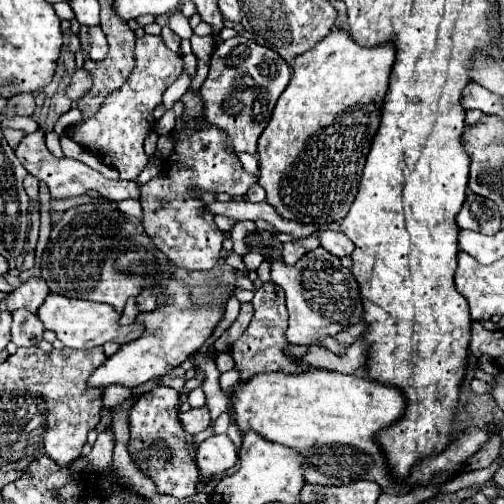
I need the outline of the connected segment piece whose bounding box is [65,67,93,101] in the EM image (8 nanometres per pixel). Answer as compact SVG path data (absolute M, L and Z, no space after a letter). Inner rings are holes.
M81 67L81 69L77 69L77 71L75 71L75 75L71 77L71 83L69 83L69 87L67 87L65 95L67 95L71 101L79 101L85 93L89 93L91 83L93 83L93 81L91 81L89 73Z

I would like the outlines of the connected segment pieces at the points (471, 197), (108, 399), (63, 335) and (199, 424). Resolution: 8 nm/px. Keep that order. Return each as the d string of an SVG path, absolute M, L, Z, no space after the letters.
M467 193L467 199L457 215L459 229L471 229L479 231L483 235L493 235L501 229L501 213L499 207L475 193Z
M107 387L103 391L103 407L113 409L113 407L117 407L119 403L123 403L129 397L131 397L131 389L125 389L125 387L117 387L117 389Z
M49 293L49 297L45 299L45 303L41 305L41 309L37 311L37 317L43 321L45 329L53 331L57 335L57 339L69 347L69 349L89 349L89 347L99 347L107 341L115 341L115 343L129 343L133 339L139 337L139 333L143 331L141 325L133 323L129 327L121 327L119 325L119 313L105 305L105 303L93 303L93 301L83 301L83 299L69 299L57 293Z
M201 407L201 409L189 409L185 413L179 413L179 423L189 435L195 435L195 433L199 433L211 425L209 409Z

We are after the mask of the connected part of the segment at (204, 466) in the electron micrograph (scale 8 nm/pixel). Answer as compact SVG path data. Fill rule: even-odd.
M225 433L213 435L197 445L195 461L199 469L199 481L209 479L231 469L237 463L237 449Z

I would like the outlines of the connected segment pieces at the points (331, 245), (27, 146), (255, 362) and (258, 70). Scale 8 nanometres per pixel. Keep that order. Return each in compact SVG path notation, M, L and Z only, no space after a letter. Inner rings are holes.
M319 231L317 233L317 237L319 237L319 241L321 241L321 245L329 251L329 253L333 253L335 257L345 257L345 255L351 255L351 251L355 249L355 245L353 245L353 241L345 235L345 233L335 233L335 231Z
M39 129L35 133L26 134L21 143L15 149L17 159L21 161L21 165L25 165L27 173L35 175L37 179L45 181L51 189L53 199L65 199L65 197L75 197L75 195L83 195L85 191L99 191L105 199L109 201L123 201L123 199L139 199L139 185L135 181L111 181L105 179L99 171L87 167L81 161L69 159L69 157L61 157L57 159L53 153L49 153L49 149L45 147L45 133Z
M265 283L261 289L255 291L253 297L253 319L247 331L233 343L231 357L235 359L235 369L241 371L241 381L249 381L255 373L267 371L281 371L281 373L301 373L305 367L293 363L293 359L285 357L283 347L287 345L285 329L287 329L287 309L285 309L285 293L275 283Z
M241 35L221 41L209 61L209 75L201 87L201 97L205 101L203 119L229 133L235 153L245 151L255 155L257 139L267 127L273 107L285 91L289 77L291 69L279 53Z

